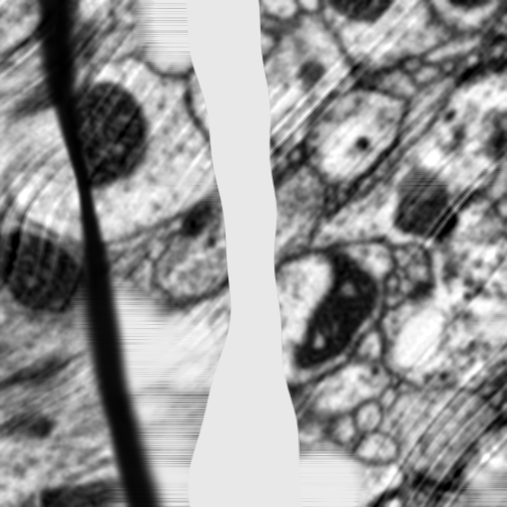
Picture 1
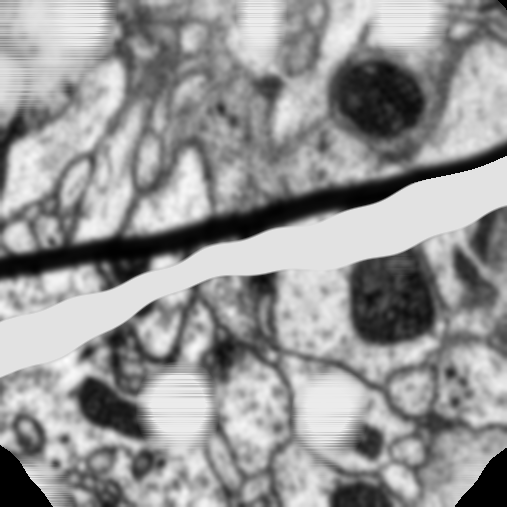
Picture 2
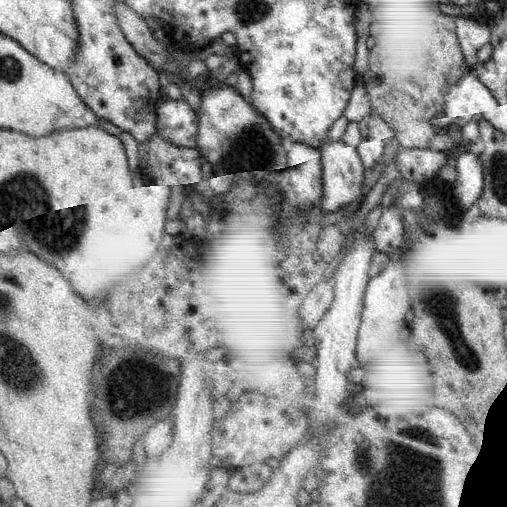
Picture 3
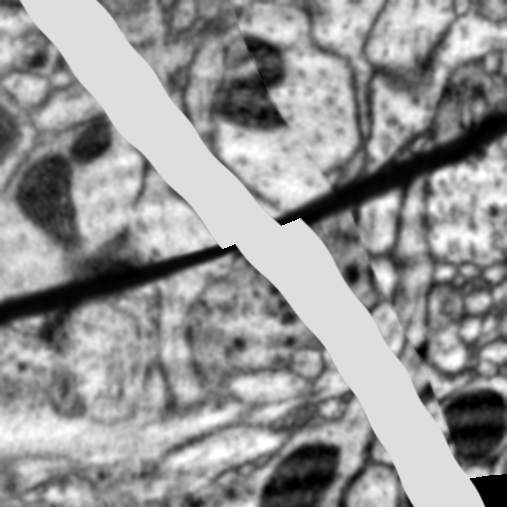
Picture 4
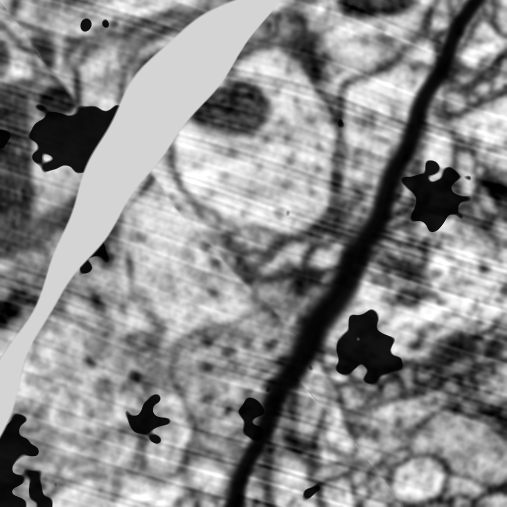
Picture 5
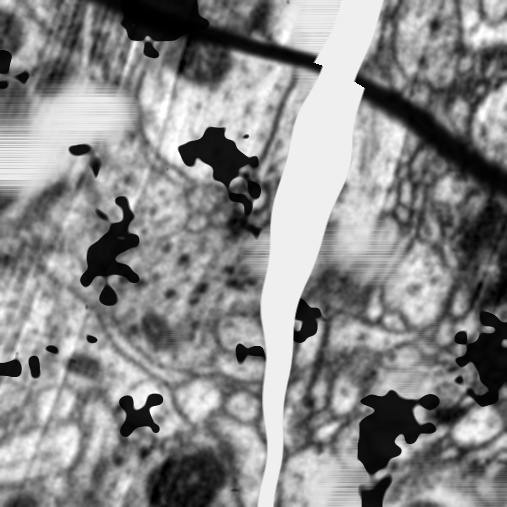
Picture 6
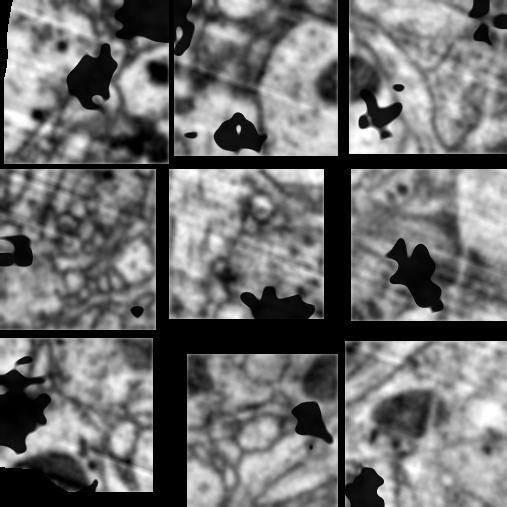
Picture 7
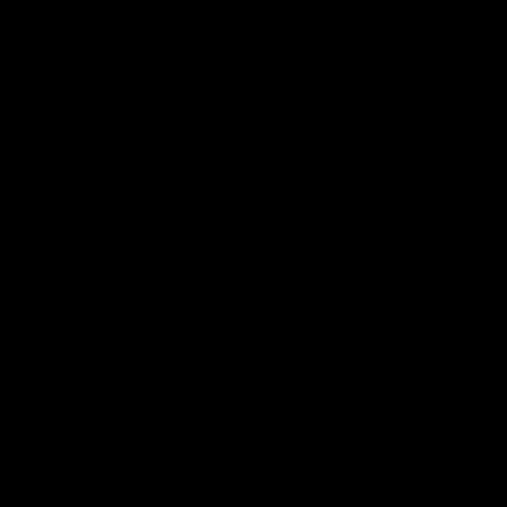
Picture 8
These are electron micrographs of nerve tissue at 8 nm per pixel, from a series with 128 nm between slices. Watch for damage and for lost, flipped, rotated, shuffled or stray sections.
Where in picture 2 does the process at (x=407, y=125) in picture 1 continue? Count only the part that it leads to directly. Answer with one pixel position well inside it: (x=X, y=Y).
(x=220, y=460)

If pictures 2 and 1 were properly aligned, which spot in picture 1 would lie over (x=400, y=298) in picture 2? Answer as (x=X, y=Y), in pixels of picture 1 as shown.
(x=104, y=127)

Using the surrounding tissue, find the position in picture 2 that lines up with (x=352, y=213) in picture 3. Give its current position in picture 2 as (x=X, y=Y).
(x=112, y=194)

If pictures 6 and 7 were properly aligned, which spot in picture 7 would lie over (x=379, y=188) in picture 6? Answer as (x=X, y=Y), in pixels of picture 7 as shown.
(x=190, y=178)

